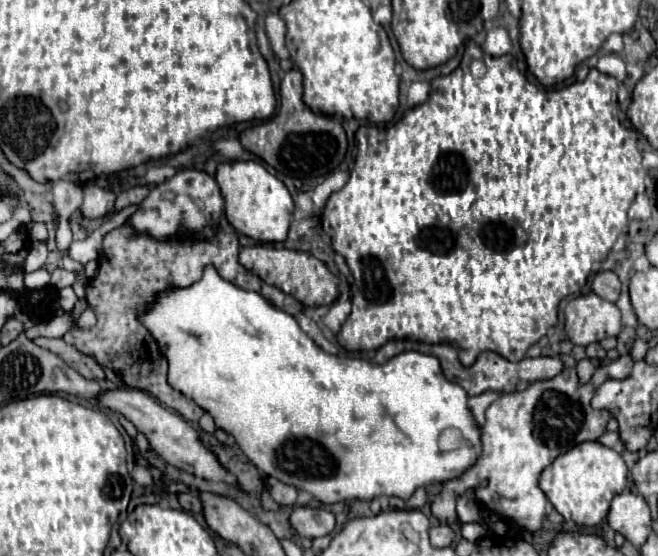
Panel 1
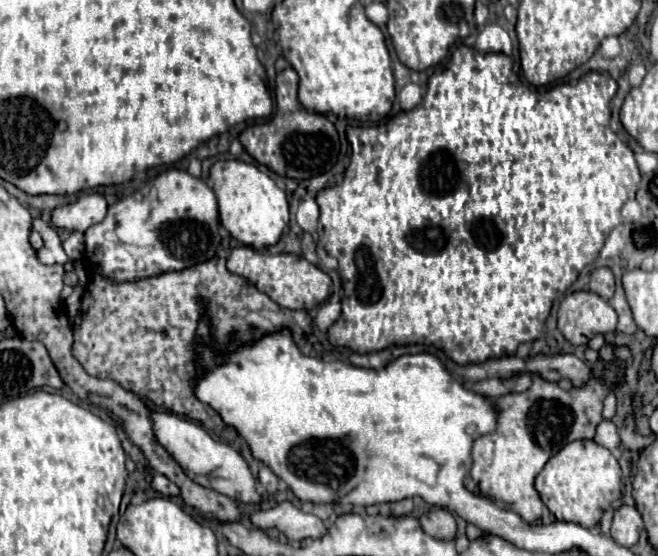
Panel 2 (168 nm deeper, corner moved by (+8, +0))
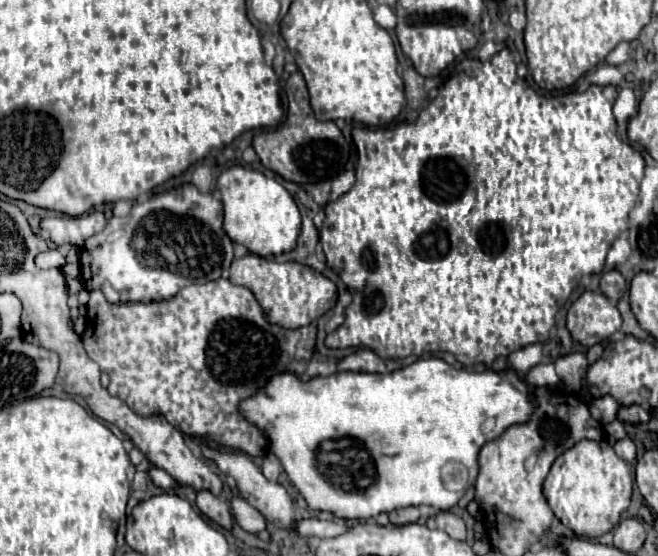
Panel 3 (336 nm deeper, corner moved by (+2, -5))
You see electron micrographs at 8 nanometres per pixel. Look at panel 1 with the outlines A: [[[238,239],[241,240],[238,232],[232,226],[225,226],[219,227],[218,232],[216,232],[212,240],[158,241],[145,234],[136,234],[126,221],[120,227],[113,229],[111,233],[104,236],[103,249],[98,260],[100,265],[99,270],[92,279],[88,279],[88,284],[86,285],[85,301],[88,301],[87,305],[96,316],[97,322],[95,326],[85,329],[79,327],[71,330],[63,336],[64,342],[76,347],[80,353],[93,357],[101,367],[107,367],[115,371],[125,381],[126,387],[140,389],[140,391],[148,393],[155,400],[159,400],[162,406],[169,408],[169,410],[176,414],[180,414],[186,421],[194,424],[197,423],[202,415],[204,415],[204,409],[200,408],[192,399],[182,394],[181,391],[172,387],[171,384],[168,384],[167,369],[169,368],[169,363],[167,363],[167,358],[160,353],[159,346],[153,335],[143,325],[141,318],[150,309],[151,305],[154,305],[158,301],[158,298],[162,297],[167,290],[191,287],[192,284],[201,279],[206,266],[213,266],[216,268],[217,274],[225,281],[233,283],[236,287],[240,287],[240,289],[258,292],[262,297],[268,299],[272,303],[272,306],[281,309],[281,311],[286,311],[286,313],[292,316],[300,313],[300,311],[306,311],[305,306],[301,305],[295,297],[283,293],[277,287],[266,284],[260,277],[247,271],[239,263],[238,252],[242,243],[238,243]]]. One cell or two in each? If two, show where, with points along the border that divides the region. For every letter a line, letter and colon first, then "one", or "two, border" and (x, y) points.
A: one

